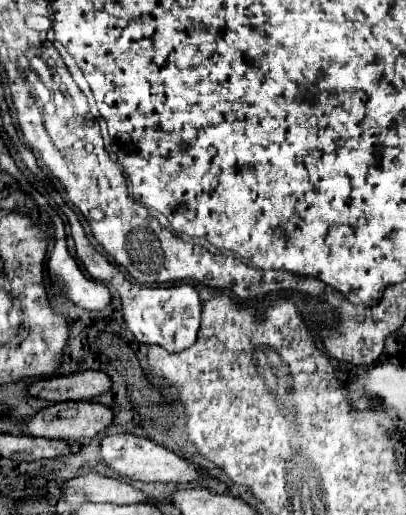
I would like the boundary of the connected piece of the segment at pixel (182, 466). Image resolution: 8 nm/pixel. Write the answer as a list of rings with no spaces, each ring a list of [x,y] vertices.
[[[128,432],[120,434],[108,434],[100,442],[100,456],[114,472],[118,472],[124,478],[140,480],[140,482],[194,482],[198,480],[198,468],[174,452],[150,442],[148,438],[134,436]]]

